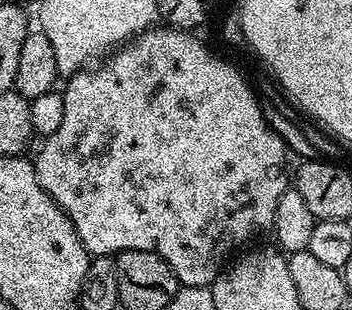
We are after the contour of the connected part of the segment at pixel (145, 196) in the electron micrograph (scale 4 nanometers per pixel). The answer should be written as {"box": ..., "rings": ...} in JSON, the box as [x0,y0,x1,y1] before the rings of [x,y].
{"box":[35,28,287,287],"rings":[[[172,28],[157,29],[144,30],[120,48],[114,49],[100,64],[68,75],[66,82],[69,83],[63,87],[63,121],[59,123],[56,132],[42,141],[45,143],[35,157],[37,175],[41,187],[71,220],[79,240],[90,255],[113,256],[122,250],[153,250],[169,265],[181,286],[212,287],[223,267],[230,261],[229,253],[236,246],[243,245],[248,238],[255,237],[260,230],[268,231],[272,227],[279,196],[283,196],[287,189],[287,147],[264,119],[254,87],[245,83],[244,76],[231,63],[212,54],[199,39],[193,38],[197,36],[192,33]]]}

